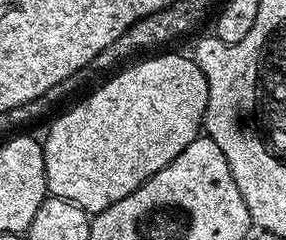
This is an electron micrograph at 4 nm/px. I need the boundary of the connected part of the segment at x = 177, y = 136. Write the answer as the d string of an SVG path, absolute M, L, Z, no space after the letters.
M190 54L159 55L113 76L88 99L69 108L48 129L47 139L42 140L48 192L54 198L73 201L73 205L88 213L109 209L165 169L194 139L200 138L208 101L205 73L201 73Z

